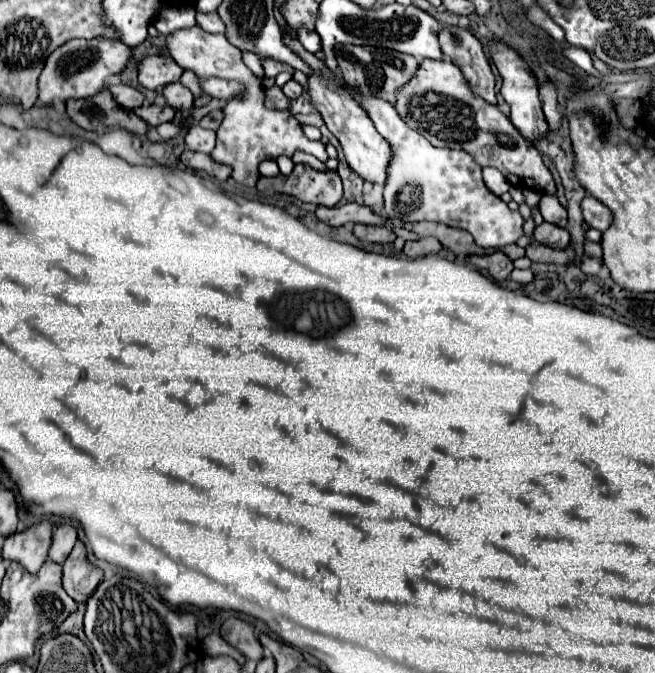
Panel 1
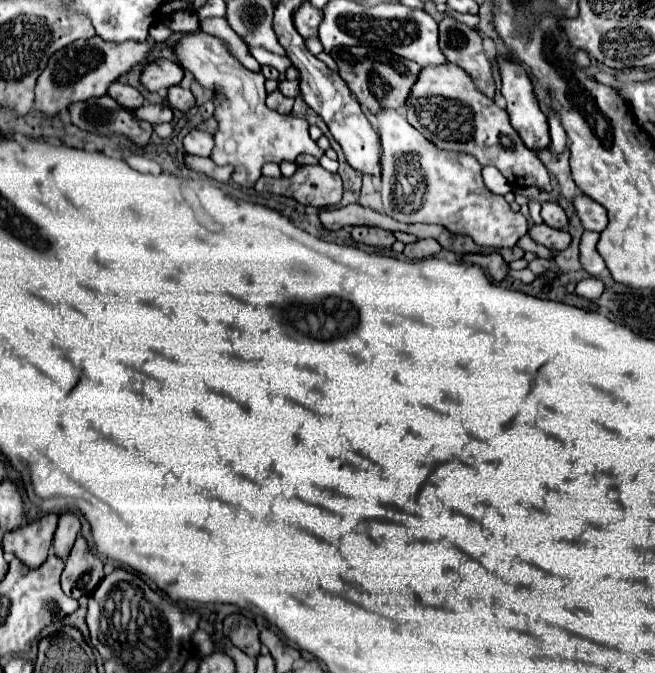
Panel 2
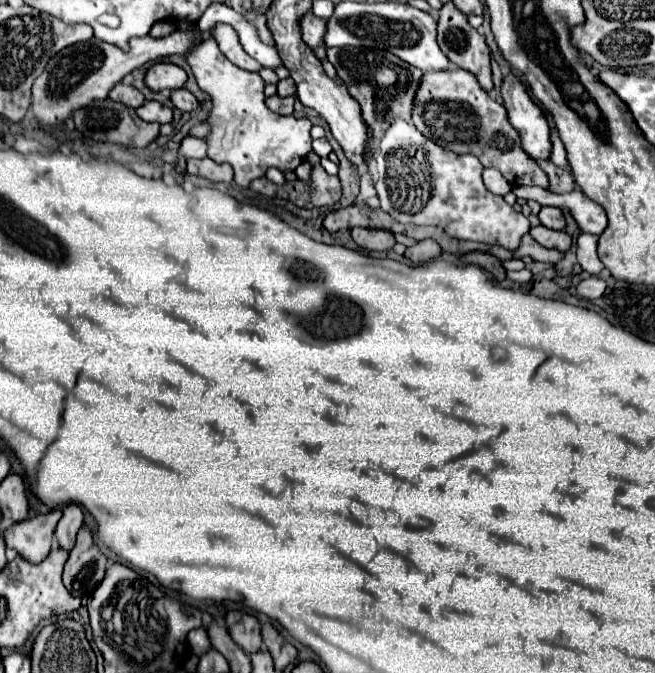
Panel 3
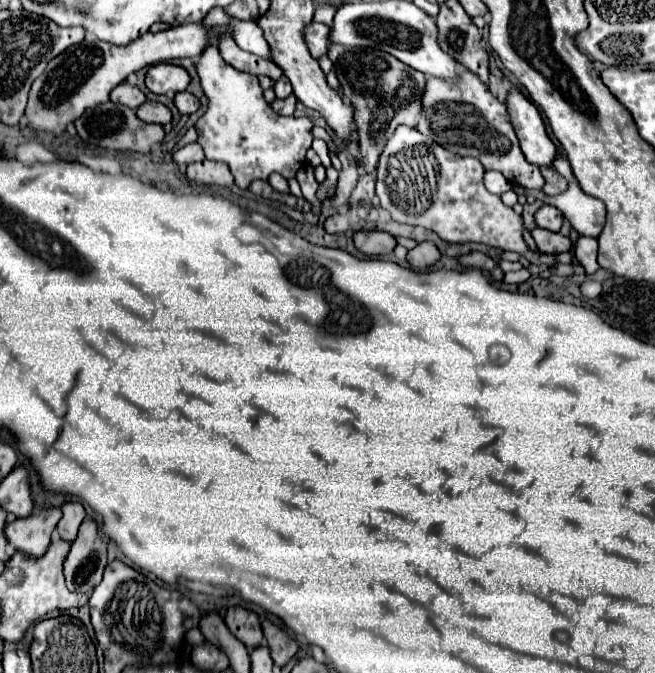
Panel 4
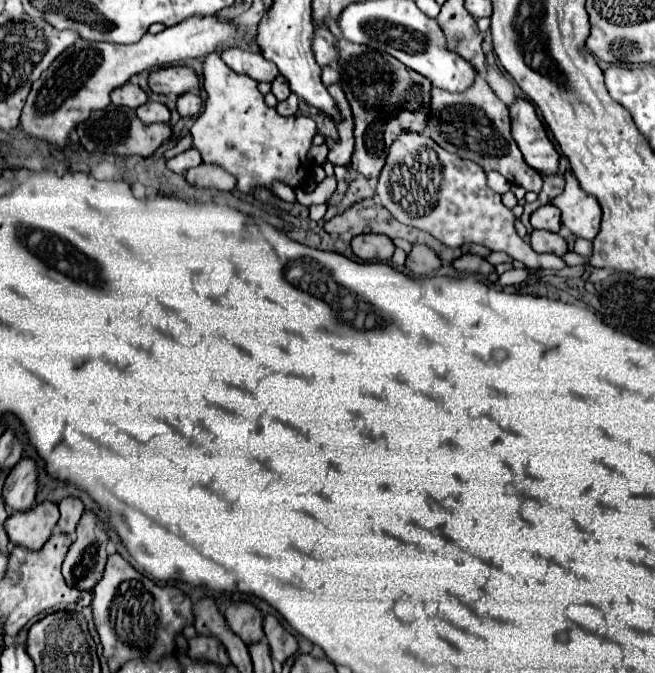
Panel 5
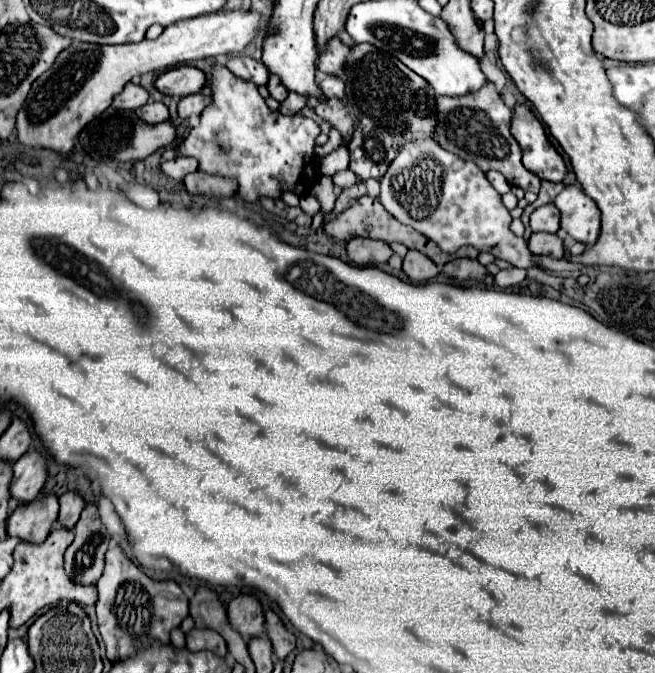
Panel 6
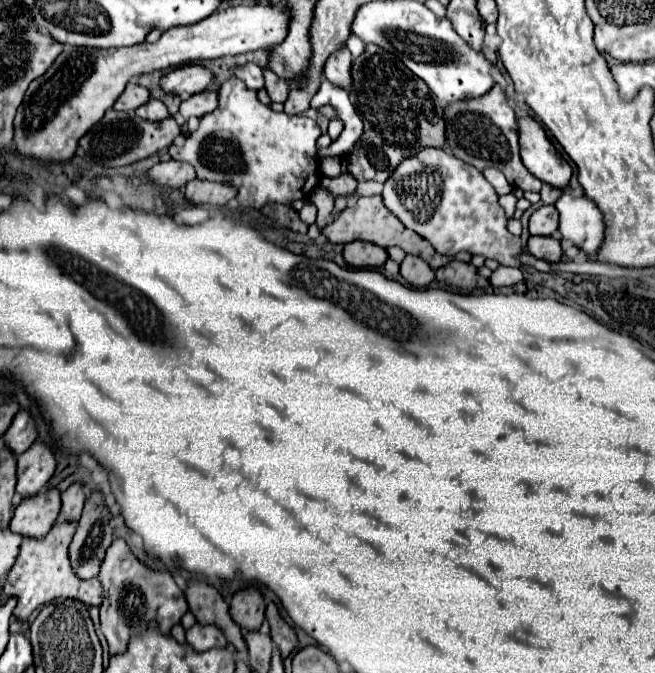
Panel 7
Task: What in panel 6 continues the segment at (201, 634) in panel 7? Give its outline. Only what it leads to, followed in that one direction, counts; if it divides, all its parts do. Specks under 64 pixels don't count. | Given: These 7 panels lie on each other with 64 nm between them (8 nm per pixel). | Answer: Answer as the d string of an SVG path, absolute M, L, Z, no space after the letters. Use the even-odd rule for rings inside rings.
M194 628L188 636L186 636L186 642L188 642L188 650L190 652L200 652L200 650L208 650L216 656L226 656L226 642L224 638L214 632L214 630L198 630Z

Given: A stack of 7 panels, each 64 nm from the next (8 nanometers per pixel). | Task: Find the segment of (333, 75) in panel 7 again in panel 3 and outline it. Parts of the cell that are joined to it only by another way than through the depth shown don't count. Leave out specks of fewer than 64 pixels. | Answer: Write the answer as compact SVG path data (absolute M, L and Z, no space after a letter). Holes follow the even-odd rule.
M306 12L300 18L300 32L302 32L302 40L310 46L316 48L322 44L322 36L324 36L324 18L314 16L312 12Z

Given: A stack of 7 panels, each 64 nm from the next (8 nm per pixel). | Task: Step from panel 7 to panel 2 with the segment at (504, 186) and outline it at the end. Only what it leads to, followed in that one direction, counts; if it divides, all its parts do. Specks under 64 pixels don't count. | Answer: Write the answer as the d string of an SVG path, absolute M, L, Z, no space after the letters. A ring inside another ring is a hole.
M484 168L482 176L484 176L486 188L490 188L494 194L502 194L504 196L506 192L512 190L510 184L508 184L508 180L504 180L504 176L496 168Z

